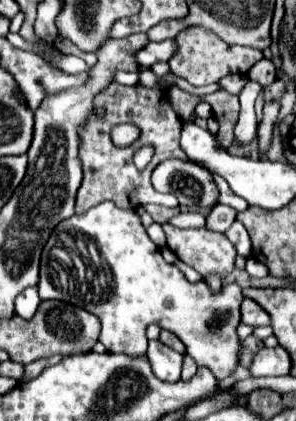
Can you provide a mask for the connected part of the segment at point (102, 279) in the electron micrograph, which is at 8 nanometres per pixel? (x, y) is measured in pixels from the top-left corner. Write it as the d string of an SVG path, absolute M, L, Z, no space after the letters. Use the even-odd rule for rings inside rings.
M102 202L82 216L62 220L44 246L38 288L42 300L62 300L98 316L102 322L98 340L108 352L132 358L144 356L146 328L158 324L164 330L172 330L184 342L186 352L196 364L210 368L218 380L232 374L238 364L240 340L236 336L236 326L240 324L240 288L228 284L214 296L206 282L190 284L178 266L164 262L160 248L150 240L134 210L122 210L112 202ZM58 230L70 230L72 234L84 230L88 256L72 252L66 244L58 242L62 240Z

